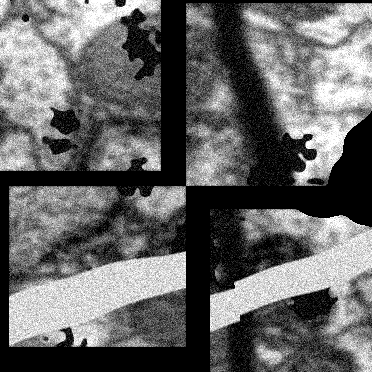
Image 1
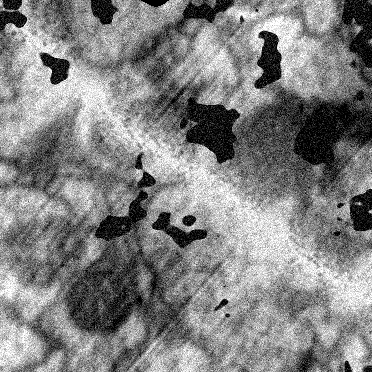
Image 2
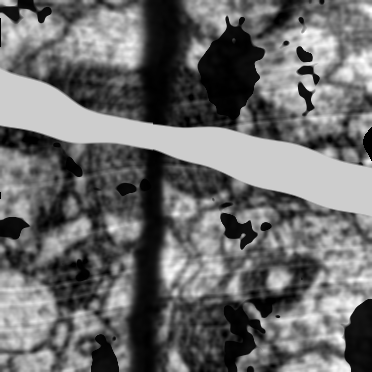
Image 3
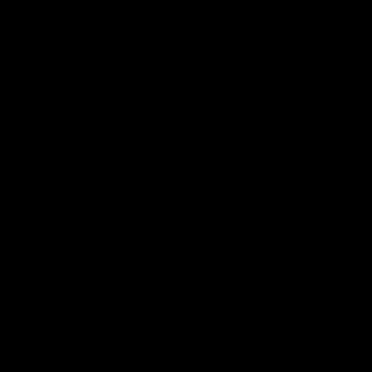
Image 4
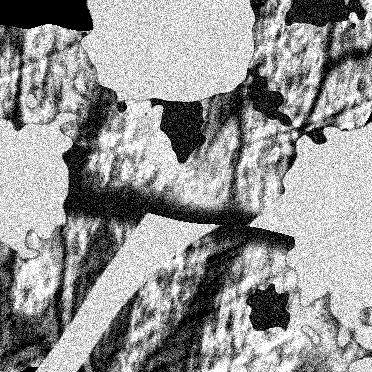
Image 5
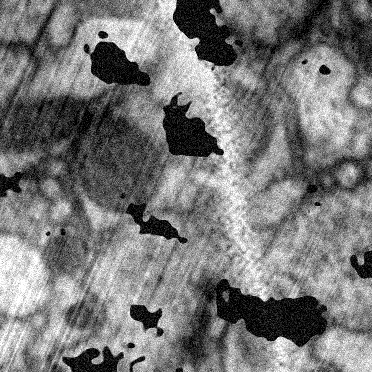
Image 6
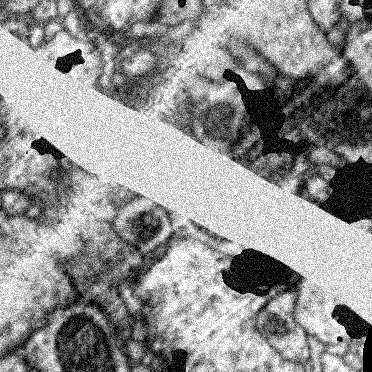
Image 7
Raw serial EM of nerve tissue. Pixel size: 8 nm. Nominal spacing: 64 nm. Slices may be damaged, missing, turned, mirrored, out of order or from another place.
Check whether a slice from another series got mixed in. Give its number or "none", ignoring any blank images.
5

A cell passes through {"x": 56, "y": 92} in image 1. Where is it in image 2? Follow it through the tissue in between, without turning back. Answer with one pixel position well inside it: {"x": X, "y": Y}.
{"x": 325, "y": 70}

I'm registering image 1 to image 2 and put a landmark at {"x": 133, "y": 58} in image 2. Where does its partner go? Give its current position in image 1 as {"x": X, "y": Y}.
{"x": 102, "y": 224}

